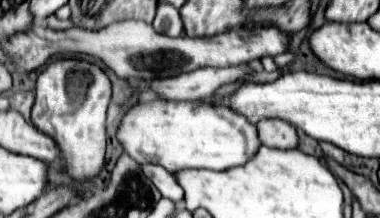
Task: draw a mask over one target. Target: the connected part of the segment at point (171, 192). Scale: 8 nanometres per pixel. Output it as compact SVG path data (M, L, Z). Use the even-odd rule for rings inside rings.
M144 164L142 166L144 174L152 180L152 184L160 190L160 194L172 202L180 202L184 192L180 190L180 184L176 184L176 176L170 174L168 170L164 170L162 166L156 164Z

